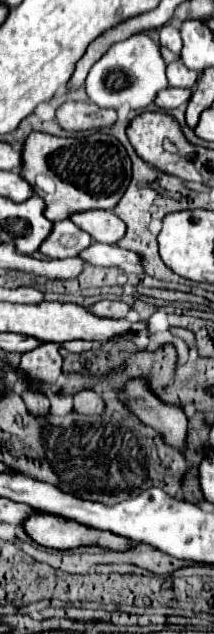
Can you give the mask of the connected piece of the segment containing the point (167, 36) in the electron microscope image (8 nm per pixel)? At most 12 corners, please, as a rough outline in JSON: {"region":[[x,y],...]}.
{"region":[[174,24],[162,26],[160,46],[180,54],[182,38]]}

